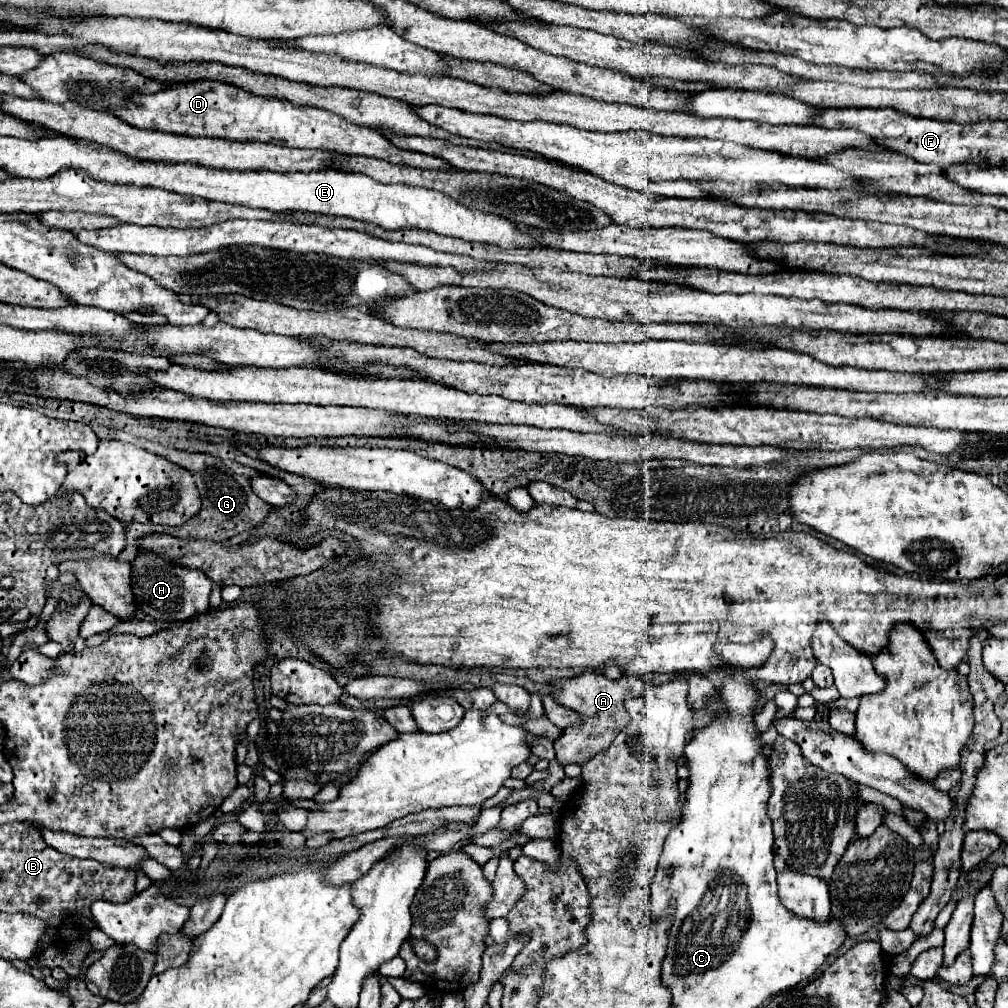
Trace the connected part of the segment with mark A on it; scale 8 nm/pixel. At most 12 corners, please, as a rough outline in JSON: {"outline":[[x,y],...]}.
{"outline":[[600,671],[550,683],[578,725],[554,741],[562,765],[586,763],[626,727],[640,677]]}

